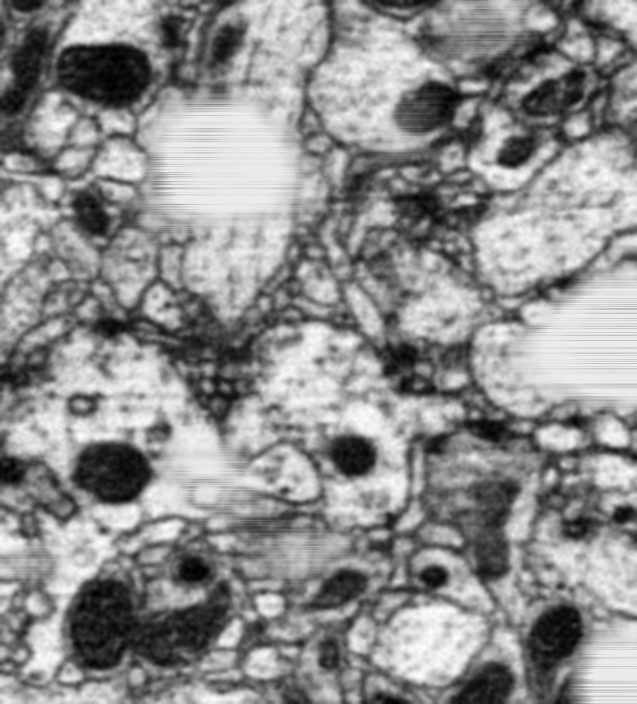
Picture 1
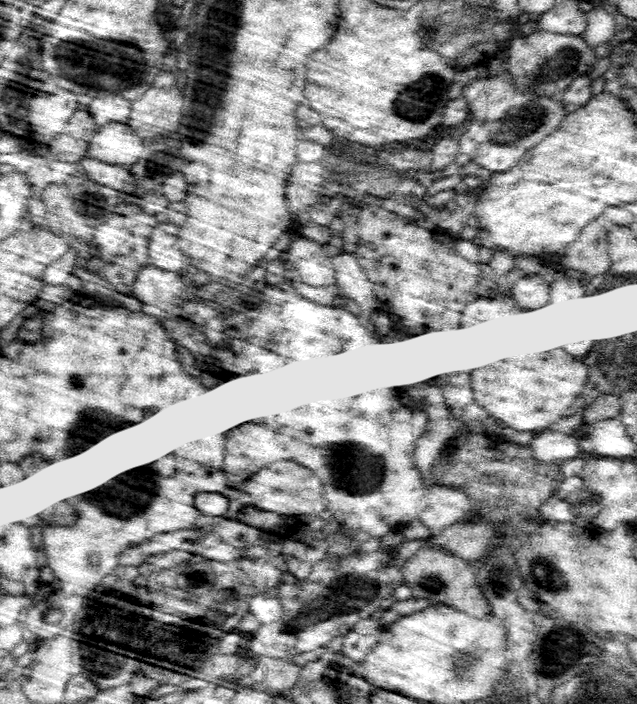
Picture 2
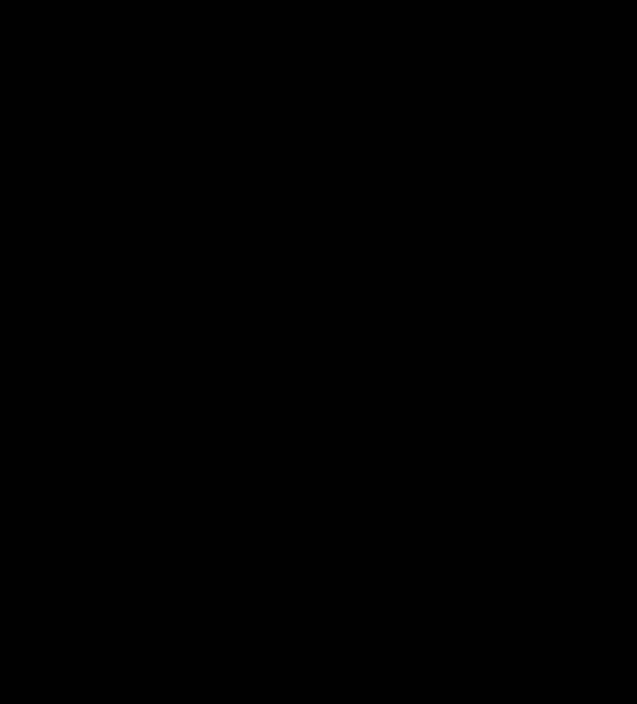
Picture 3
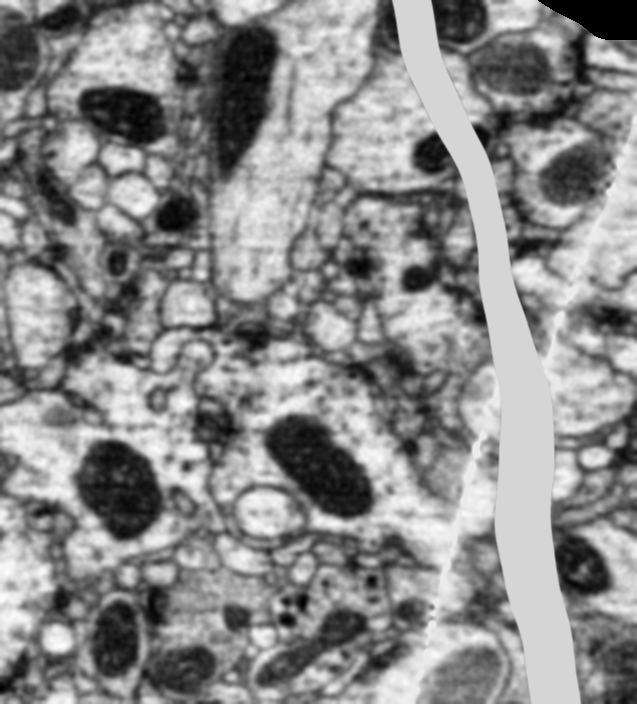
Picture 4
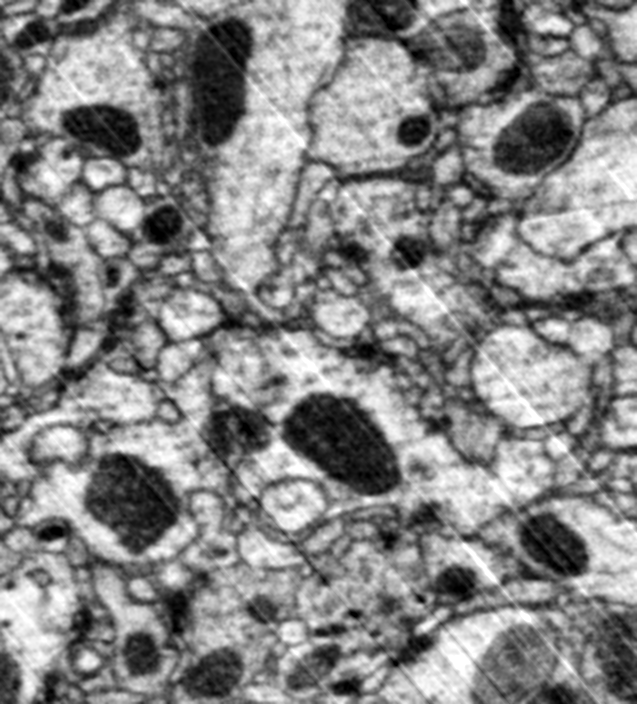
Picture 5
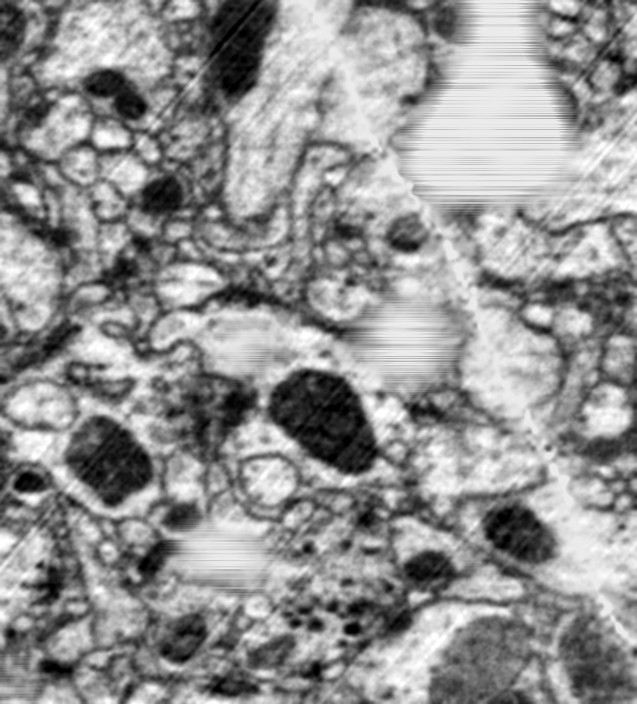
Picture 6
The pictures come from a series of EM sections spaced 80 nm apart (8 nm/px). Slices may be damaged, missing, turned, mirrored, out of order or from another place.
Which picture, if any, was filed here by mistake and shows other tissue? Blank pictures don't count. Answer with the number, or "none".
none

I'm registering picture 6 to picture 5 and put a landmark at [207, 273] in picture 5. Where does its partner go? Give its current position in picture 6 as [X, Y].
[206, 243]

